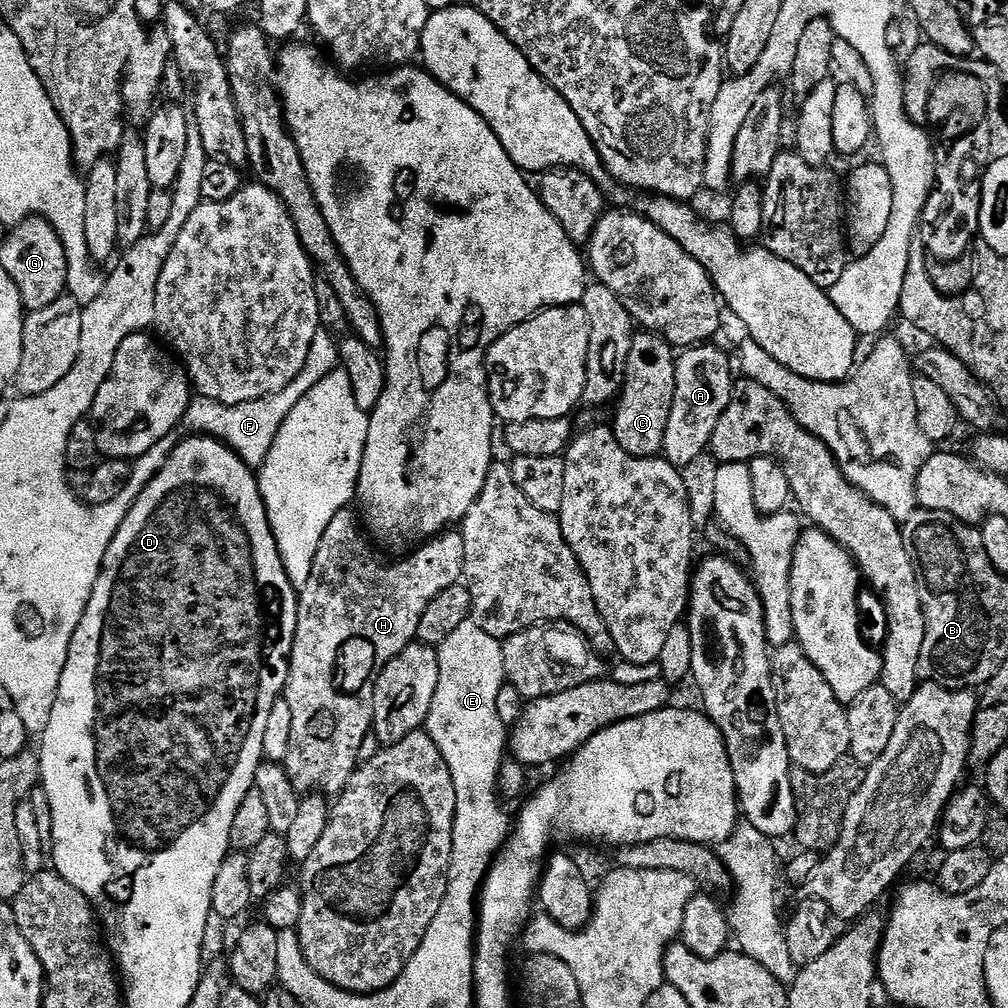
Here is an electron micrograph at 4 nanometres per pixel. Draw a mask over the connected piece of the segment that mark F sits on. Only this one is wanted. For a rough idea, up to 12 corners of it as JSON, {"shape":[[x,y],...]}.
{"shape":[[314,336],[281,391],[226,404],[201,397],[183,429],[223,441],[258,470],[294,406],[339,365],[339,341]]}

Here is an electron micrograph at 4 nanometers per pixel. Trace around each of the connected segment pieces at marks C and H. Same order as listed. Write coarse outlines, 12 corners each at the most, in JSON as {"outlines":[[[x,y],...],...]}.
{"outlines":[[[633,335],[616,421],[634,458],[663,453],[674,406],[673,345]],[[326,526],[298,592],[288,683],[300,794],[335,798],[382,670],[461,583],[448,530],[383,564]]]}

